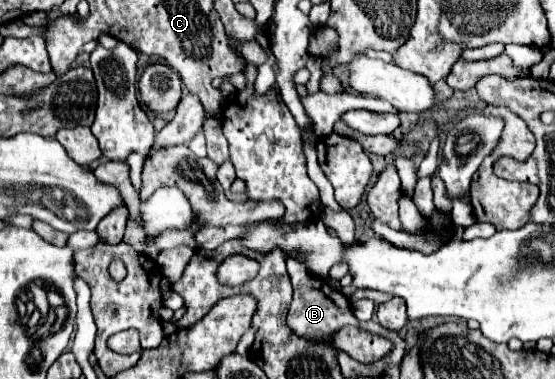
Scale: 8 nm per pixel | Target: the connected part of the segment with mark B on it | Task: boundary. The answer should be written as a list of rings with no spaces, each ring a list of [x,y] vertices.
[[[286,258],[286,268],[289,272],[289,278],[293,287],[293,298],[291,300],[291,308],[289,308],[289,316],[287,316],[287,324],[289,328],[299,334],[299,336],[305,336],[309,340],[325,340],[329,334],[333,334],[335,330],[347,326],[347,324],[353,324],[353,326],[365,326],[365,330],[377,334],[377,336],[393,336],[393,332],[389,332],[387,328],[379,326],[377,322],[369,320],[369,322],[359,322],[353,314],[353,308],[351,308],[351,302],[339,292],[339,290],[325,290],[325,286],[321,288],[319,280],[309,274],[305,270],[305,266],[293,258]]]

